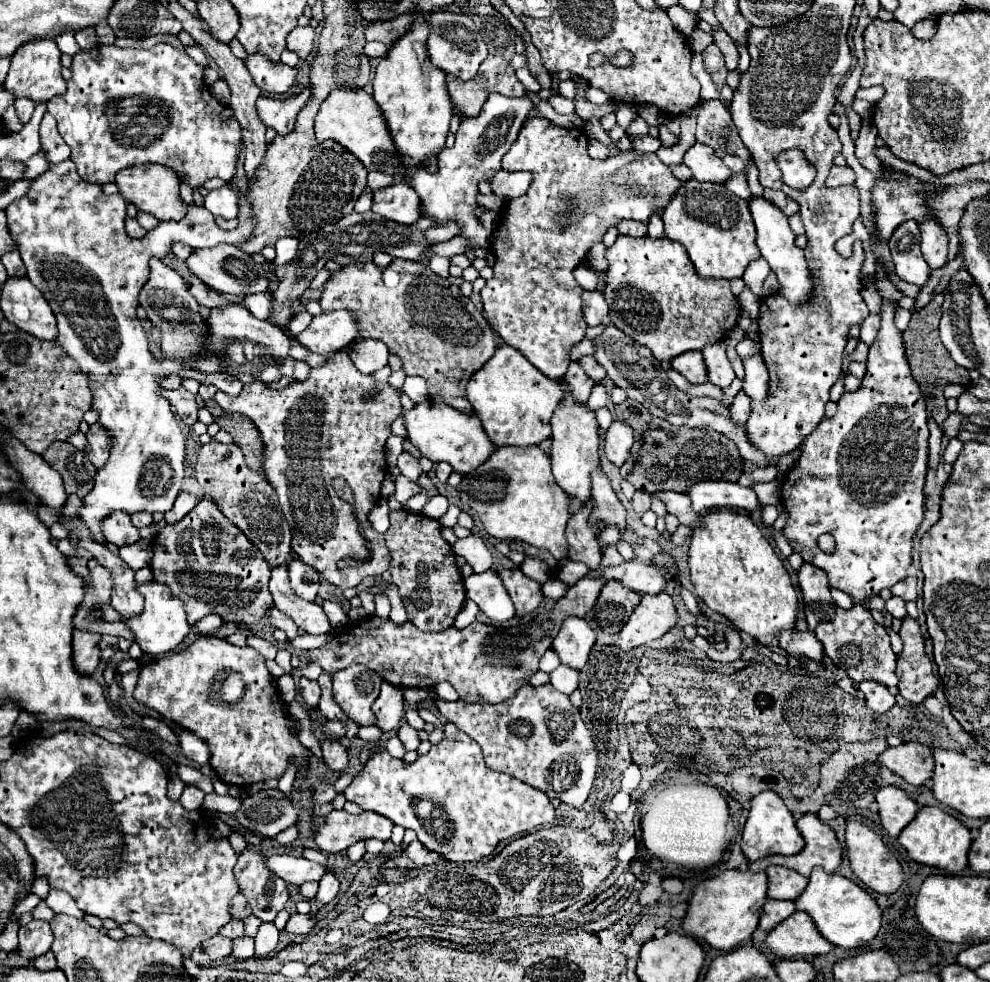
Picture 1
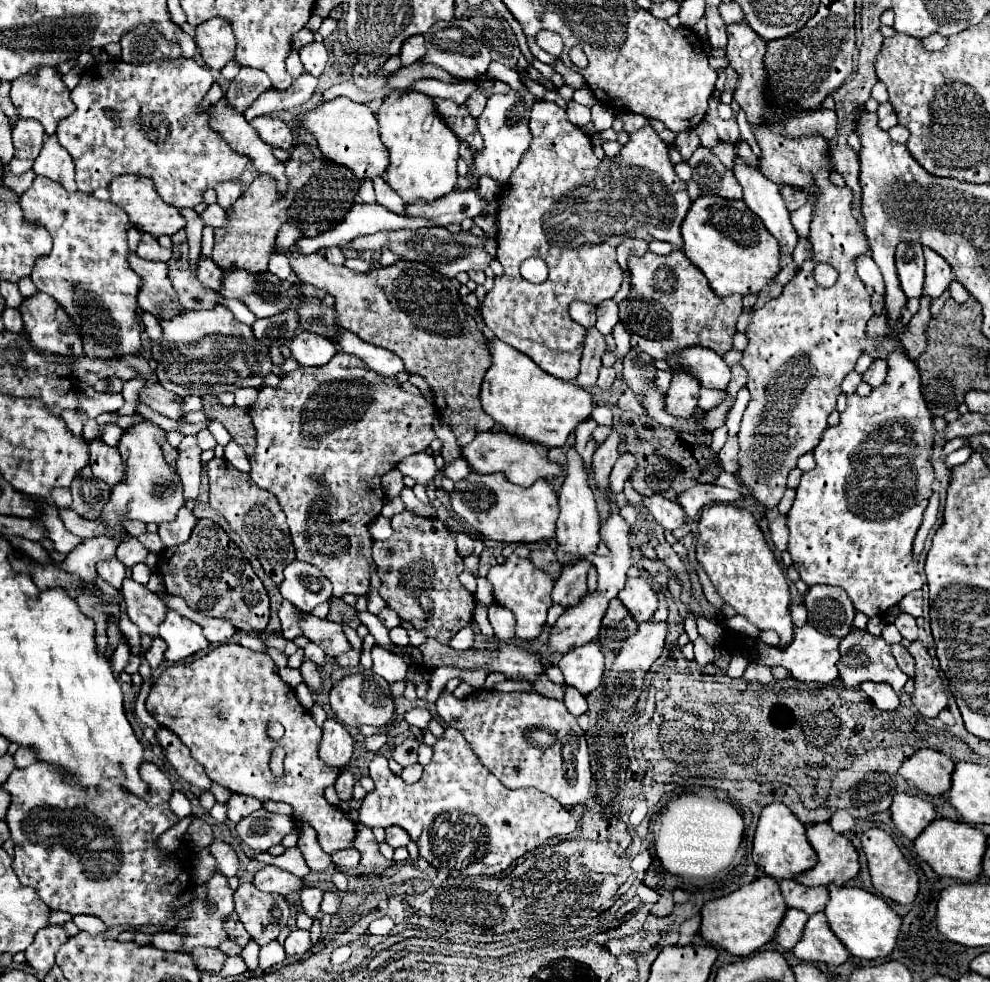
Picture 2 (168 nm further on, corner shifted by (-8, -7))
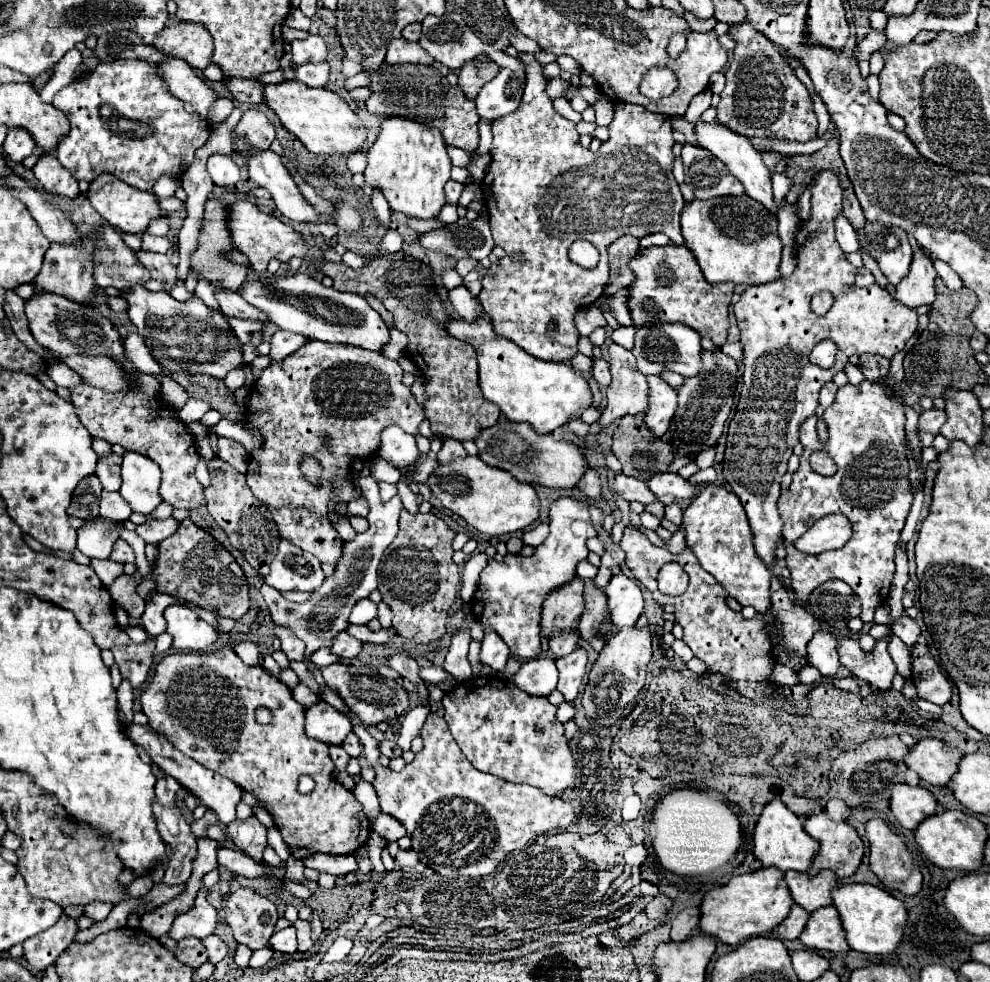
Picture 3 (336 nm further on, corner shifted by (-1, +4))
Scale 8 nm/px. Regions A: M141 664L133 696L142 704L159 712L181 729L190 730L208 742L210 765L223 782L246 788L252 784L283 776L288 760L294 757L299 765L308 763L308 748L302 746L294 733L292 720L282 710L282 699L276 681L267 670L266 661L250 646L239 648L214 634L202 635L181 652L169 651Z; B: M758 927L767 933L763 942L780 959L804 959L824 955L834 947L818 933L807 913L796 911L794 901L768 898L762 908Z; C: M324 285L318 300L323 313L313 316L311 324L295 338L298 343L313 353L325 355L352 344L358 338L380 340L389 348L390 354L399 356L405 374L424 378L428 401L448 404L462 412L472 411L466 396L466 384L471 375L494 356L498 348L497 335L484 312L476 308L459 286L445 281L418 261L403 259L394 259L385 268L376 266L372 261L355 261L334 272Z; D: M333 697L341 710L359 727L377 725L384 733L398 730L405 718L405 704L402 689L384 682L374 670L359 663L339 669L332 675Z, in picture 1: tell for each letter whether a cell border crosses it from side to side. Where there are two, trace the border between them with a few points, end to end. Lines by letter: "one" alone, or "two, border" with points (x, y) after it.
A: one
B: two, border (796, 911), (793, 911), (766, 932)
C: two, border (323, 312), (341, 308), (350, 309), (357, 318), (357, 335), (359, 337)
D: two, border (383, 681), (379, 686), (379, 693), (371, 707), (376, 724)

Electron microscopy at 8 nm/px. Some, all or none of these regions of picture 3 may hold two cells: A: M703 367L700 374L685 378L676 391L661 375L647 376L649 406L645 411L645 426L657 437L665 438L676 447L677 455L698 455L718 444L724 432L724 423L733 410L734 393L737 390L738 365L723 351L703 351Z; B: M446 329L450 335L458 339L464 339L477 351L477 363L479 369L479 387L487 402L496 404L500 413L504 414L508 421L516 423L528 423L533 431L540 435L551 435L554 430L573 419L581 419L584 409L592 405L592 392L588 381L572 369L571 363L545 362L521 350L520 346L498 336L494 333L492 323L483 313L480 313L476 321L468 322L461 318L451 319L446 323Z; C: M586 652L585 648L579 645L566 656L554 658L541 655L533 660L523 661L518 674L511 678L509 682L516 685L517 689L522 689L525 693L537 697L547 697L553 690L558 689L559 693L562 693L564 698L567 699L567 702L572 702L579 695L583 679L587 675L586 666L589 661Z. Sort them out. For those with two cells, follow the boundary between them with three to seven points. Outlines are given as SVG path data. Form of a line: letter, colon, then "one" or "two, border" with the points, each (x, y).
A: two, border (677, 391), (676, 408), (664, 437)
B: one
C: two, border (554, 658), (558, 673), (557, 688)

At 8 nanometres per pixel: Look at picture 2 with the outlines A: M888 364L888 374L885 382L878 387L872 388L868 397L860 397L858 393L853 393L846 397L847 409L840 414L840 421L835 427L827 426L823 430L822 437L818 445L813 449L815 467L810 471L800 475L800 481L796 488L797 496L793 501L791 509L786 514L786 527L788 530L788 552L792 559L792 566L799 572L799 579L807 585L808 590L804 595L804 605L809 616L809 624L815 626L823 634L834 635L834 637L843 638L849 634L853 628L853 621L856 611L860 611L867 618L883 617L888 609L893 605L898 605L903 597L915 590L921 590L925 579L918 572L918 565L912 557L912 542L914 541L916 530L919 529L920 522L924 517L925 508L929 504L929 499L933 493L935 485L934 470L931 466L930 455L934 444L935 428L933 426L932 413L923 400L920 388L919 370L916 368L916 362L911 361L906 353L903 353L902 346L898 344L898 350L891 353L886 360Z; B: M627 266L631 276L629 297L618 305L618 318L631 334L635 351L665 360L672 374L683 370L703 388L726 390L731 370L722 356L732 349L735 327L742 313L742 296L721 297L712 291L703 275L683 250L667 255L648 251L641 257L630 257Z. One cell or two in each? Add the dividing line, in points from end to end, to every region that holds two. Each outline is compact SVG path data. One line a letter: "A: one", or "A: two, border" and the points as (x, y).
A: two, border (808, 588), (814, 584), (839, 586), (854, 604), (856, 610)
B: two, border (721, 356), (706, 346), (694, 344), (673, 351), (664, 359)

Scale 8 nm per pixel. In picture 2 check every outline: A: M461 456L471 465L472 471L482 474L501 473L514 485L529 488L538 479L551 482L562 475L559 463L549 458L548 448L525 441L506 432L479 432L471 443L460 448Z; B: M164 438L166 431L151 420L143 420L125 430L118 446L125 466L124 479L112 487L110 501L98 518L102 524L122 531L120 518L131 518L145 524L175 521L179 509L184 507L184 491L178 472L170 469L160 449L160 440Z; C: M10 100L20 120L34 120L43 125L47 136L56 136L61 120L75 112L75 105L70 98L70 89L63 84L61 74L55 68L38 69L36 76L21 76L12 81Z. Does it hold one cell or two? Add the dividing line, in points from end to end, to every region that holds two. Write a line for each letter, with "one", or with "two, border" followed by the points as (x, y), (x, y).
A: one
B: one
C: one

